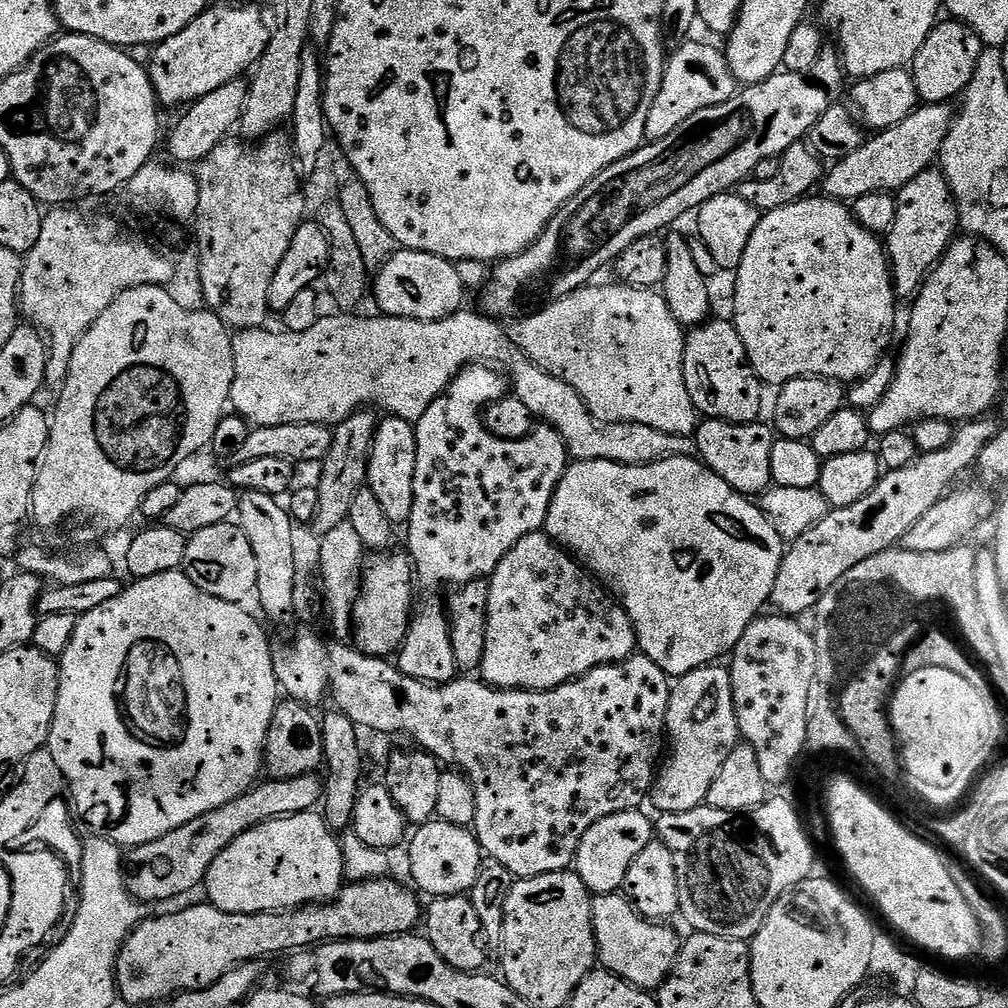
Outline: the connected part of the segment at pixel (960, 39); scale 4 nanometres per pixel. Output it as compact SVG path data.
M951 18L945 21L945 24L943 21L933 28L910 65L920 99L925 104L947 104L955 101L955 96L957 99L967 88L970 78L974 78L978 58L986 47L970 25Z

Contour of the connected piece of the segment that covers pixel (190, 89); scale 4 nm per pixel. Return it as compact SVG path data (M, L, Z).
M244 4L241 8L215 8L209 6L194 22L190 22L178 34L166 38L160 44L151 49L152 61L147 61L148 76L152 79L152 85L156 91L156 99L161 105L184 104L191 105L200 100L204 95L225 86L231 80L239 80L247 70L255 69L264 57L264 51L268 45L270 24L264 21L264 16L256 8Z

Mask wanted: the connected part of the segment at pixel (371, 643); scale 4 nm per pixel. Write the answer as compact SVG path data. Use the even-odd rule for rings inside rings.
M400 550L373 551L365 559L360 578L360 596L352 611L354 625L354 644L367 656L391 657L399 653L400 645L404 643L408 633L408 625L412 623L414 604L412 608L412 584L414 588L414 565L407 551Z

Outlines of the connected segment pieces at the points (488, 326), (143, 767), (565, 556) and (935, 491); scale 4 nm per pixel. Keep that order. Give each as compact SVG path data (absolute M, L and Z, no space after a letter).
M461 310L441 320L415 320L383 314L324 314L318 322L314 322L314 326L310 326L310 330L301 332L268 332L267 327L237 331L232 338L234 382L230 397L231 407L243 416L249 425L258 428L283 424L335 426L372 404L384 404L385 413L415 422L422 418L422 414L426 414L430 402L434 402L447 390L448 384L462 369L470 364L491 362L507 373L514 394L519 400L526 402L533 417L551 425L562 434L564 445L568 447L569 457L573 461L609 460L619 464L649 464L664 460L667 456L697 455L693 437L666 434L662 430L656 430L654 426L644 426L638 422L604 424L594 418L586 402L582 402L578 390L574 390L574 386L566 386L562 378L554 378L554 374L542 370L530 360L513 342L511 335L496 325L499 323L493 317L479 311L468 311Z
M184 570L133 579L131 583L122 594L118 594L118 598L97 606L90 610L90 614L77 619L74 634L58 660L58 702L46 745L47 752L54 762L58 762L58 770L64 775L66 792L79 823L84 823L92 831L93 837L108 840L124 850L154 842L170 834L170 830L178 830L178 826L186 826L186 822L194 822L194 818L202 818L202 814L218 810L218 806L226 806L226 802L234 802L234 798L255 788L265 767L264 747L268 731L276 717L276 705L282 699L282 689L274 674L274 648L272 652L272 644L263 626L244 609L243 603L226 602L206 594Z
M543 531L526 534L498 562L488 580L486 646L478 669L485 684L494 688L523 688L541 692L569 684L603 664L620 664L638 648L636 627L615 595L604 593L605 585Z
M992 418L961 423L950 446L937 452L923 453L902 470L885 471L866 498L858 498L854 506L832 508L822 522L806 530L802 538L791 541L778 570L778 578L774 578L771 607L776 607L773 609L782 616L803 617L803 612L811 613L815 609L826 590L830 590L846 570L854 570L858 562L866 562L866 558L895 549L903 541L906 530L910 530L910 526L914 526L930 506L948 495L957 483L955 480L975 465L982 450L996 437L998 424L988 419Z

